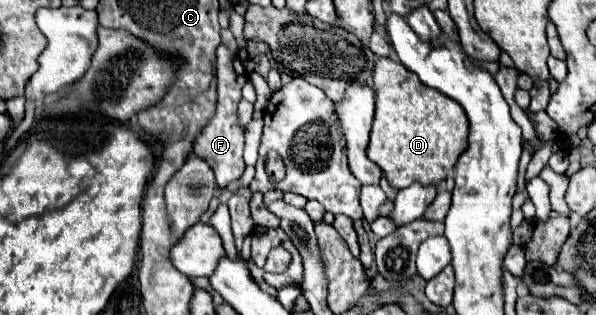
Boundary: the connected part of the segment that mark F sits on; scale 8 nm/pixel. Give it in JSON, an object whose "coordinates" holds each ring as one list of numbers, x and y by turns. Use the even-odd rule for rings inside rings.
{"coordinates":[[223,44,217,48,217,108,213,118,203,126,203,130,195,136,193,140,193,150,213,168,217,186,225,188,229,182,239,180,245,170,243,162,243,148,245,148,245,138,243,138,243,128,237,124,237,104,241,100,241,86,247,82,245,68,237,54,229,52]]}

